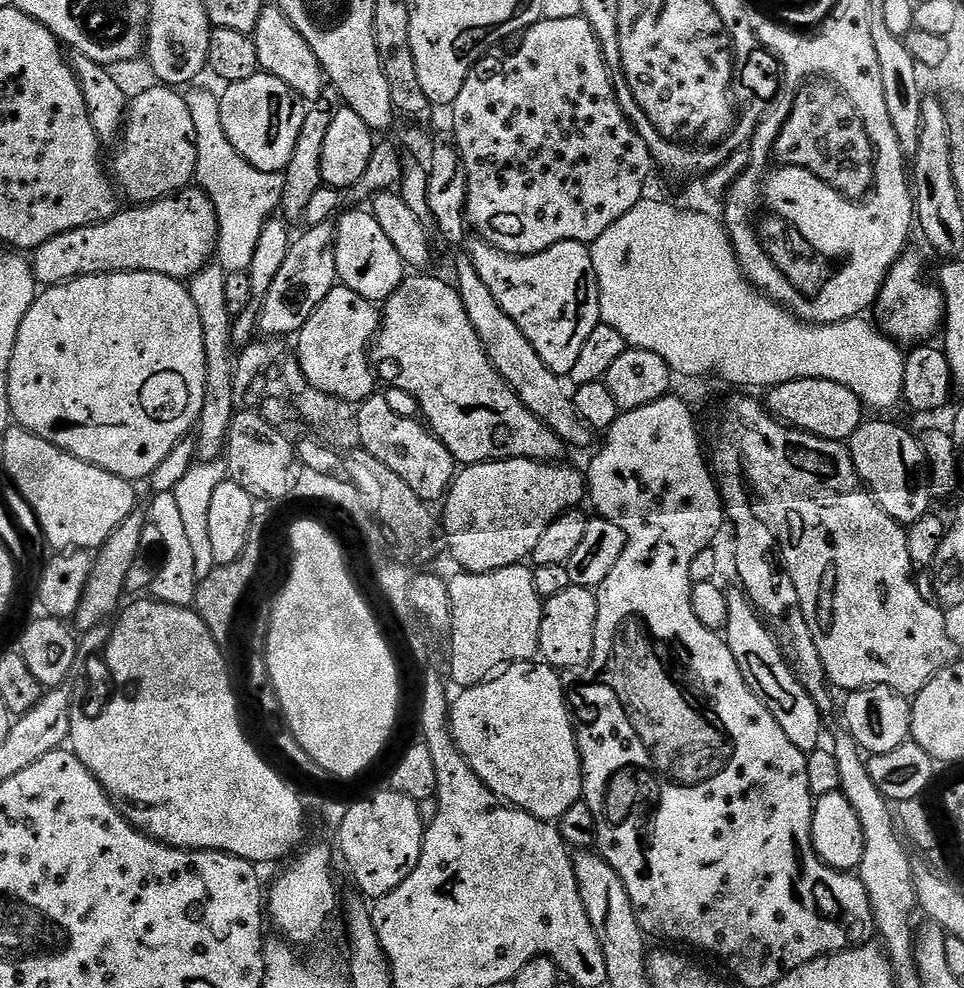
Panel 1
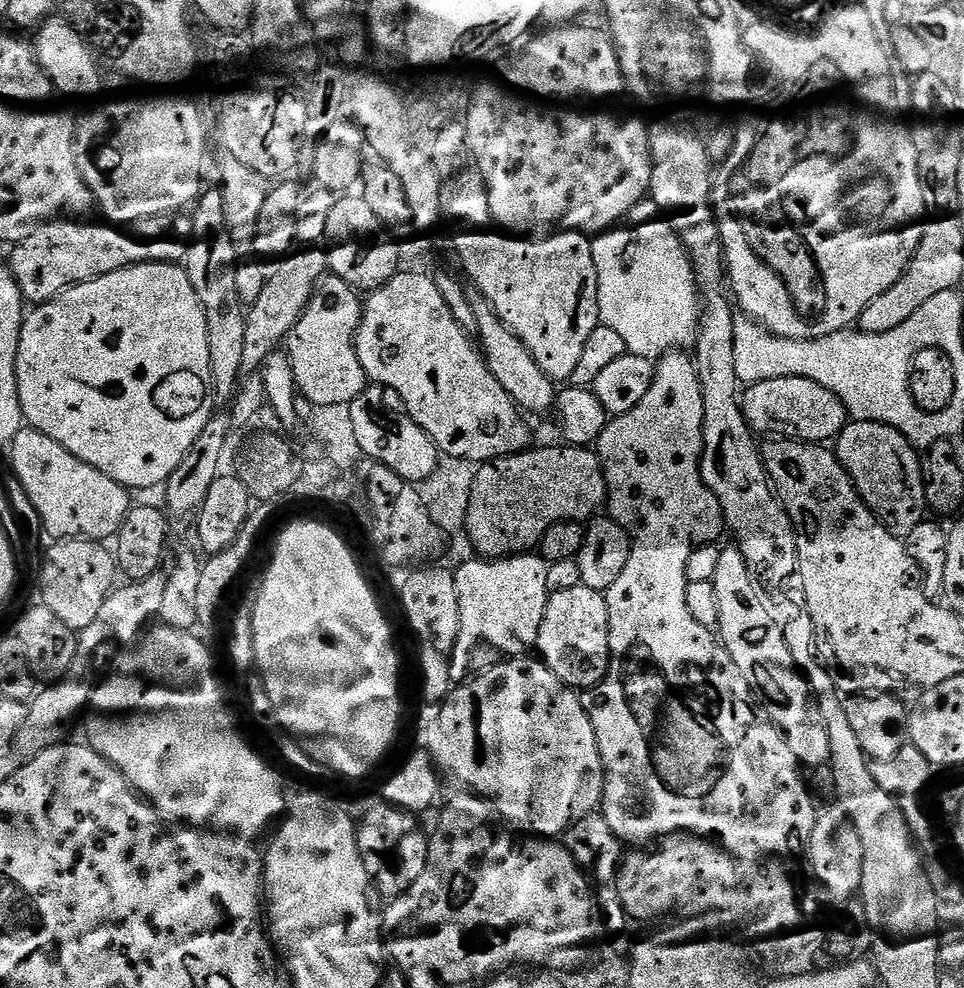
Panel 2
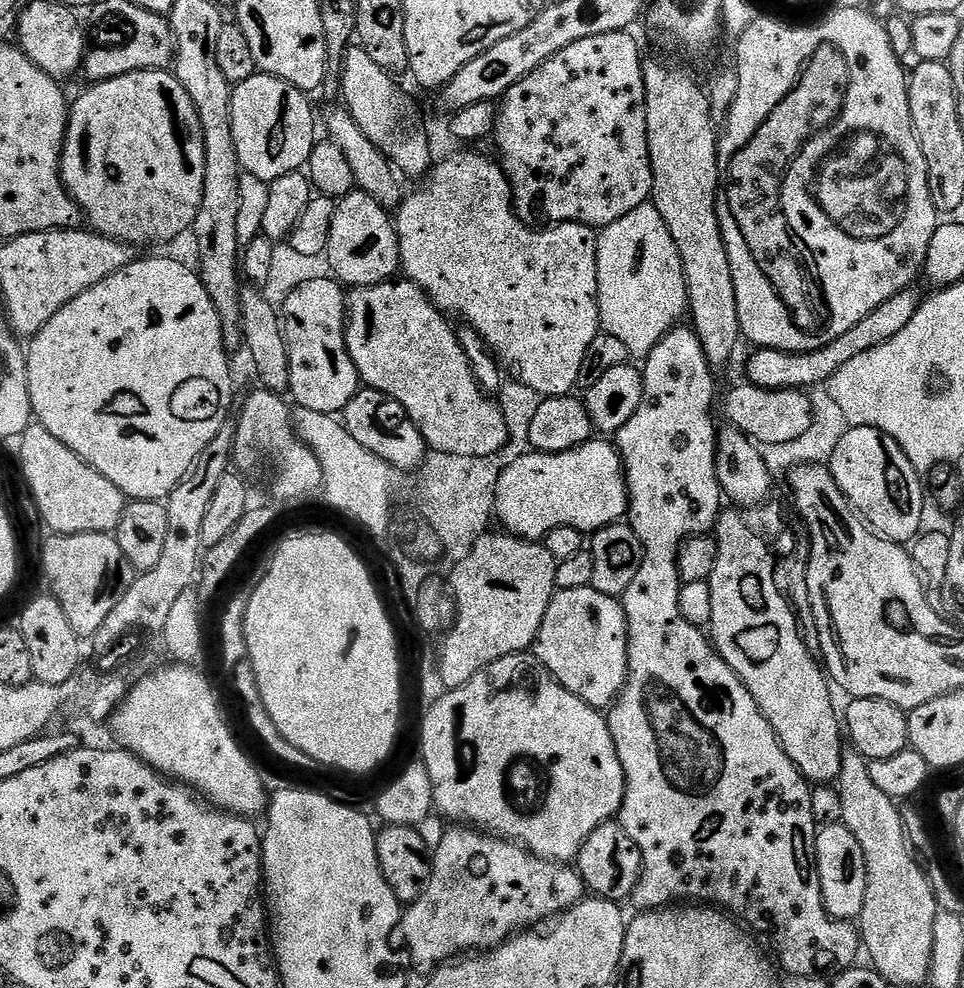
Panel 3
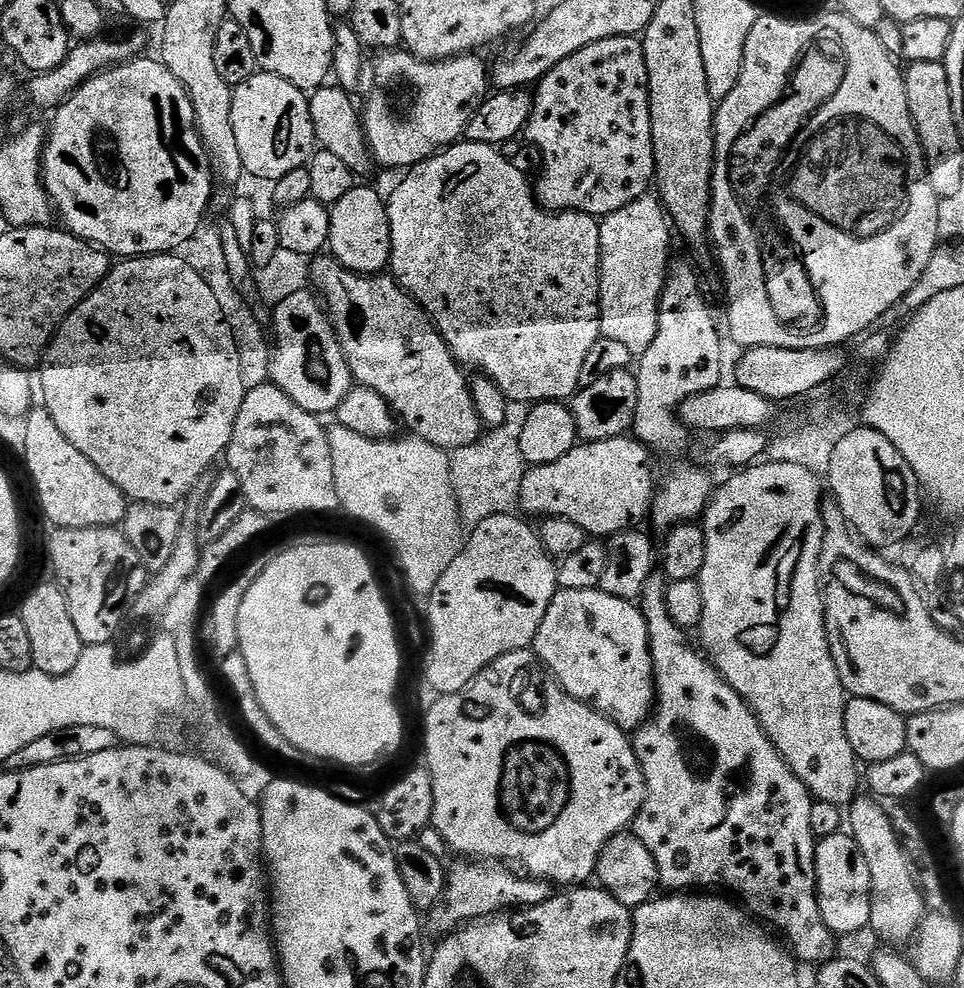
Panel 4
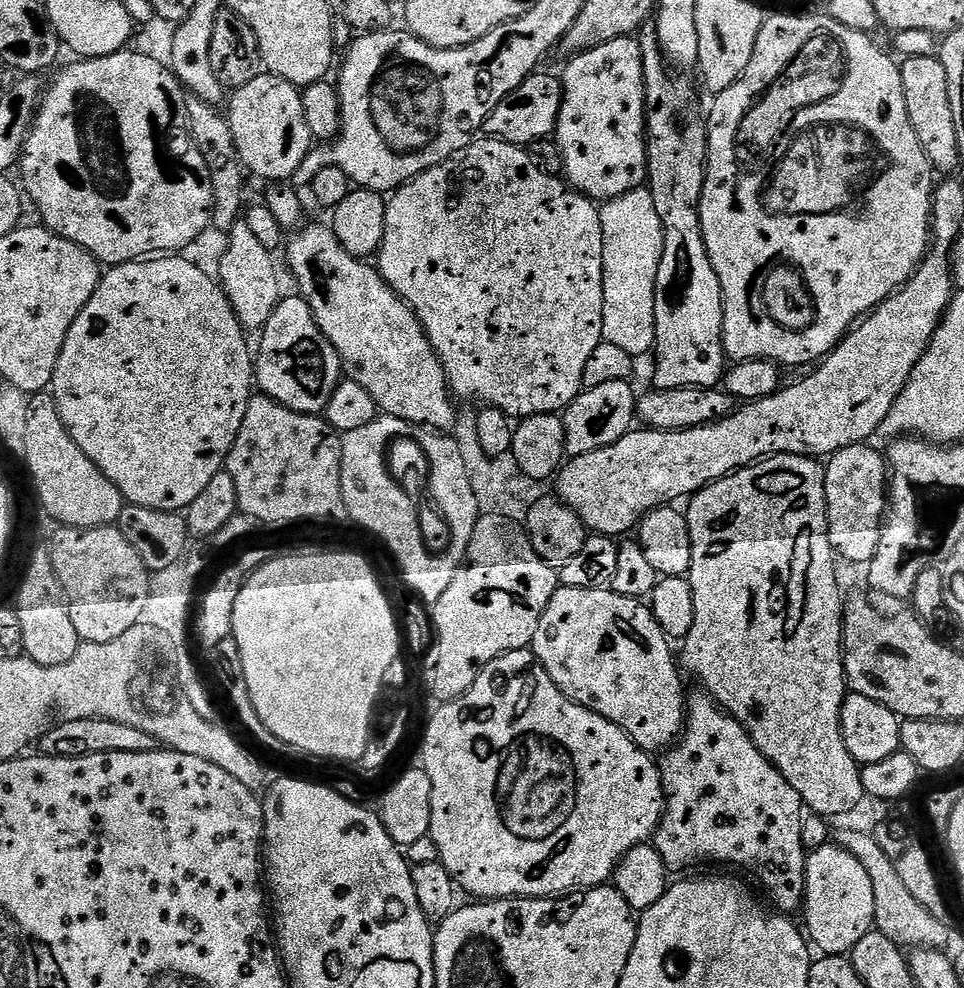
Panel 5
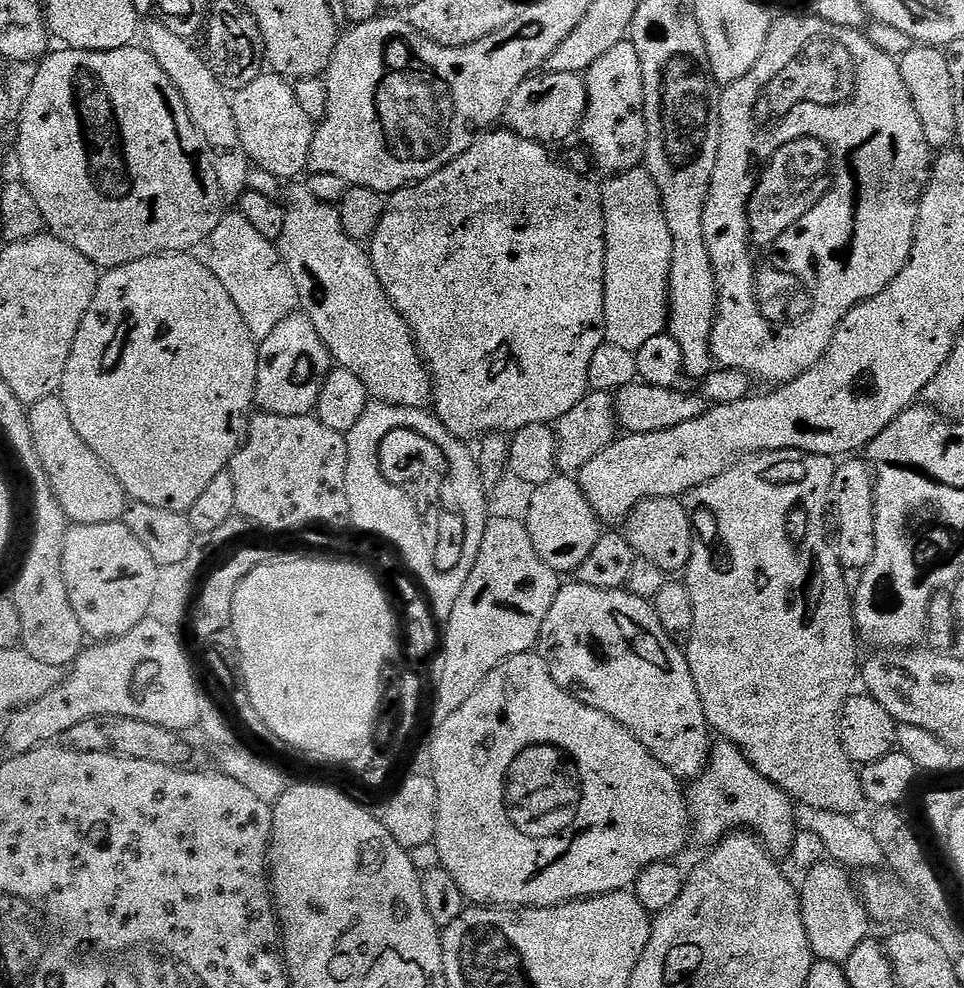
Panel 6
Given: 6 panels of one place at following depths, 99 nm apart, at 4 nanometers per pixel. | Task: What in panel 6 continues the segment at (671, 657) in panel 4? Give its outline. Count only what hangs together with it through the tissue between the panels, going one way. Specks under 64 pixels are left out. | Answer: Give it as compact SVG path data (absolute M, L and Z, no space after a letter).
M716 742L708 753L708 767L686 788L691 827L707 846L715 846L733 830L747 830L760 838L760 843L773 854L791 853L798 831L797 809L791 796L770 778L762 778L744 757L738 746Z

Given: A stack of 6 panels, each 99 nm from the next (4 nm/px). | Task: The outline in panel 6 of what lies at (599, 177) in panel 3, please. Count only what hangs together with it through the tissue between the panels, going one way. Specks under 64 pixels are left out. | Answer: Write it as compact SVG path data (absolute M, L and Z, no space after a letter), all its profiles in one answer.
M625 38L614 50L602 54L594 66L586 73L588 85L588 109L580 124L579 139L584 139L592 160L604 174L628 172L644 164L644 155L648 149L648 131L644 117L644 79L642 78L642 62L638 62L638 50L632 45L631 39Z

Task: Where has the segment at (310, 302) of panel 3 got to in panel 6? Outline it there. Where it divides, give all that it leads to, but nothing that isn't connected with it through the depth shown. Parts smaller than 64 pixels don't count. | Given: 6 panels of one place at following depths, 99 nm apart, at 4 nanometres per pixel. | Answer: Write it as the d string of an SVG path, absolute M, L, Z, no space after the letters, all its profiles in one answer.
M293 314L282 318L265 340L259 341L258 378L256 379L257 409L279 416L307 416L318 402L324 379L334 367L332 355L322 342L314 322L307 314Z

